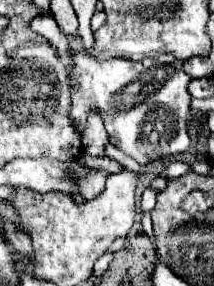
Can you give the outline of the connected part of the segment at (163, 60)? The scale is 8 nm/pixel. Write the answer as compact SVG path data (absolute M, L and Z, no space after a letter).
M72 53L72 57L76 85L72 87L70 121L78 131L84 129L90 109L96 107L104 119L110 143L140 165L190 149L188 119L192 115L192 97L186 89L190 77L184 73L182 61L176 61L170 53L142 61L96 61L90 53Z

